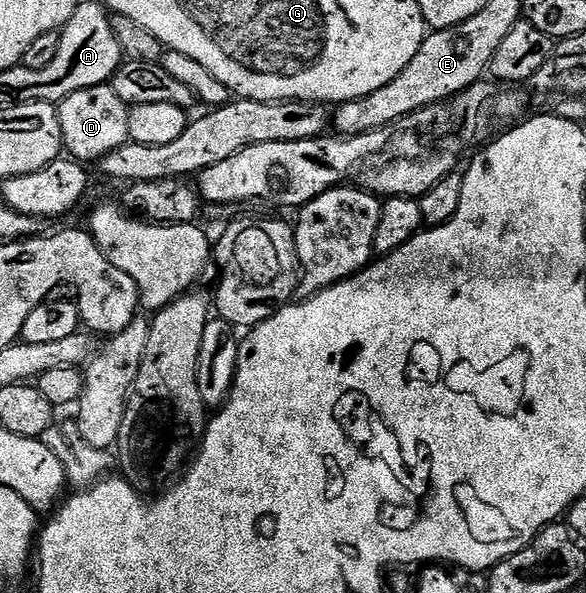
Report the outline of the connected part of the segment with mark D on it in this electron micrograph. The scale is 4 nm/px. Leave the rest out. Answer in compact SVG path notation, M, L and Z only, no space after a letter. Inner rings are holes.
M113 85L93 86L80 92L72 92L72 96L57 103L57 107L62 144L71 159L83 164L94 164L108 152L130 141L130 107L124 100L120 100L120 96L116 96Z

